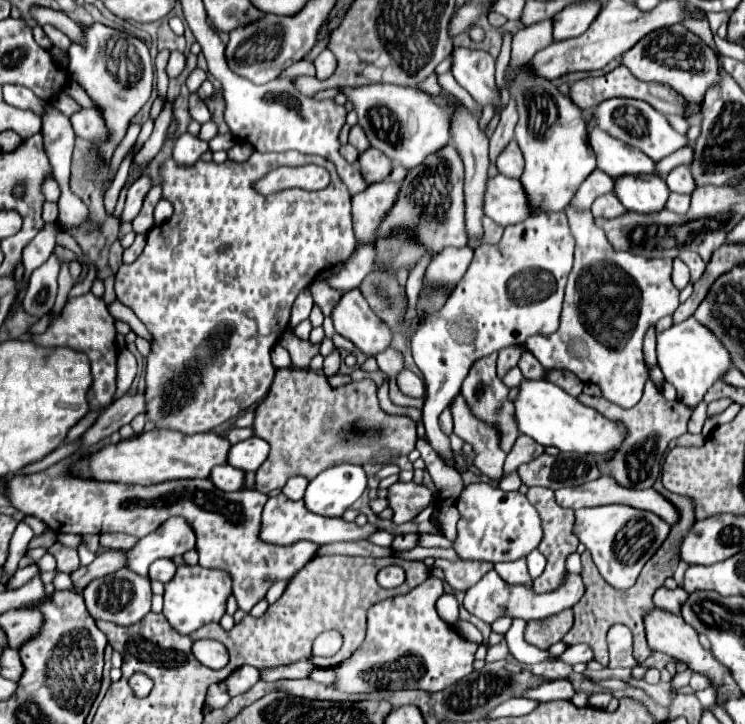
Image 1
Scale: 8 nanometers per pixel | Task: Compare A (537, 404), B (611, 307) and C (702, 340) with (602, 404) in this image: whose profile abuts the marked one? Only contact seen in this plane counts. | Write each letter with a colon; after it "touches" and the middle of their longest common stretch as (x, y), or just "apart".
A: touches (609, 418)
B: touches (633, 405)
C: touches (684, 404)

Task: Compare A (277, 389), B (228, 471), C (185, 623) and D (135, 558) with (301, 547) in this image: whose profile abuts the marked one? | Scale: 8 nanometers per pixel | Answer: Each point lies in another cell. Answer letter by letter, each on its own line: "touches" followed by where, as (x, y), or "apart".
A: touches (260, 491)
B: touches (222, 489)
C: touches (220, 569)
D: touches (168, 519)

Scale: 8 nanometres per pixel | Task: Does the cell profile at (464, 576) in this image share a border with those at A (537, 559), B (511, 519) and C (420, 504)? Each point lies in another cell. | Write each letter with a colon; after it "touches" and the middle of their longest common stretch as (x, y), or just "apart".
A: apart
B: touches (479, 561)
C: apart

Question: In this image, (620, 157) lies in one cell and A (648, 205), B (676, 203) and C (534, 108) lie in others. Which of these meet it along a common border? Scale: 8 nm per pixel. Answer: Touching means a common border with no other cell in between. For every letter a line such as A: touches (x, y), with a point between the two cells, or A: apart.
A: touches (636, 174)
B: apart
C: touches (591, 143)

